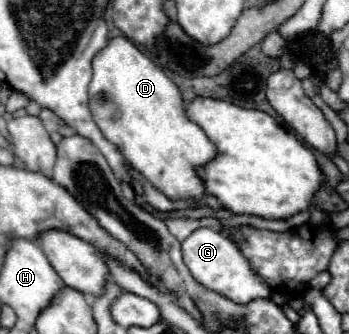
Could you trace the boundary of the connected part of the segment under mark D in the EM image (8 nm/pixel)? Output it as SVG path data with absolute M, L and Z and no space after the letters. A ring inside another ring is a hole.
M123 36L111 38L109 44L93 58L93 80L89 86L89 98L93 118L101 128L103 136L121 150L125 160L149 184L153 184L169 200L203 200L207 196L205 182L199 170L217 156L217 148L201 130L201 126L197 126L185 114L181 90L175 86L175 82L167 78L167 74L151 58L147 58L135 44L131 44L131 40Z

